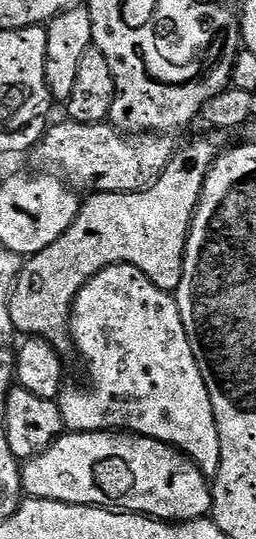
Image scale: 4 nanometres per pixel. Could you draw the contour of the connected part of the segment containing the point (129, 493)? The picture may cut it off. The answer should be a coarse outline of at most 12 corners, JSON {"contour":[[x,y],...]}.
{"contour":[[119,431],[65,433],[22,491],[170,523],[205,518],[209,476]]}

